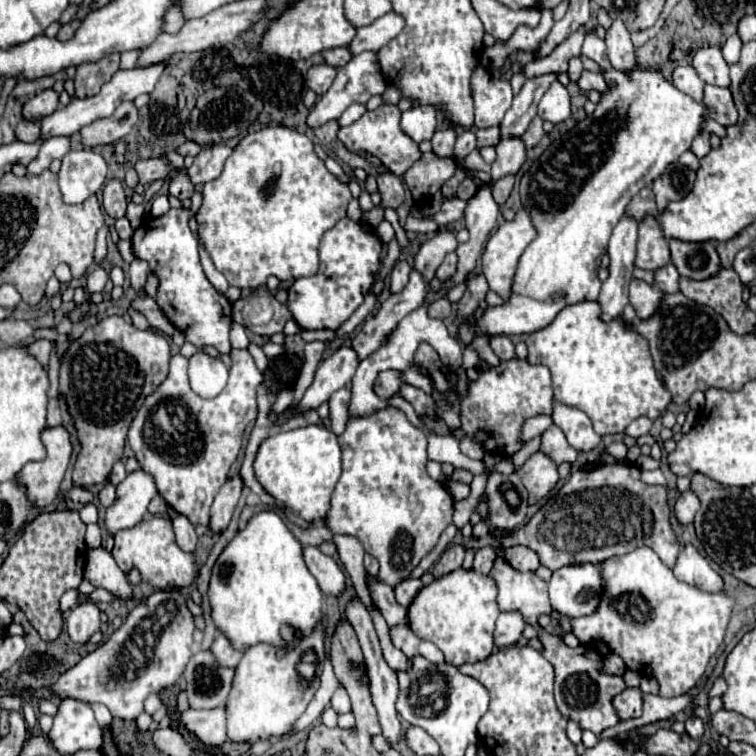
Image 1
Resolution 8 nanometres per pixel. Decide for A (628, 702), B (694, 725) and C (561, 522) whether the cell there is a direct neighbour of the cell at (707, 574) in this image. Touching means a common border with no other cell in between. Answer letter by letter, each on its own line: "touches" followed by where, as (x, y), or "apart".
A: apart
B: apart
C: touches (677, 556)

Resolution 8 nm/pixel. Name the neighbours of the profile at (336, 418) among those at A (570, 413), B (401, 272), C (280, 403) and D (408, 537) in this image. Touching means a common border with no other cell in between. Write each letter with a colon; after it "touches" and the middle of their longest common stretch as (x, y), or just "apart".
A: apart
B: apart
C: apart
D: touches (345, 427)

